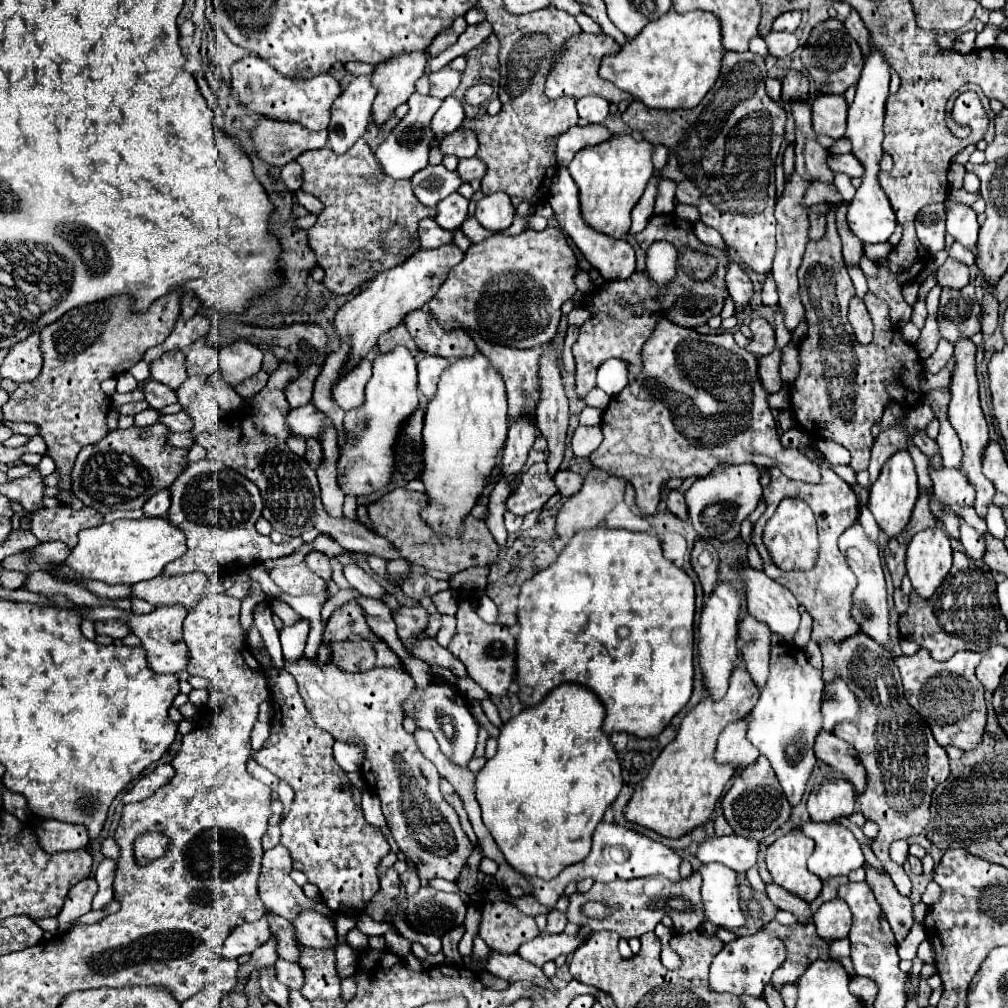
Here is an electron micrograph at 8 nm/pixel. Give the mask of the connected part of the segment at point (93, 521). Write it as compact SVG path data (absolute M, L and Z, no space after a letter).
M59 504L57 508L41 508L35 514L31 514L31 534L39 542L65 542L69 548L77 544L77 534L83 528L93 528L103 524L103 514L95 512L93 508L81 508L73 510L65 504Z

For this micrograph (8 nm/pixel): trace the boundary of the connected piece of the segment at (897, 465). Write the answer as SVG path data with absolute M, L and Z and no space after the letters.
M899 450L899 452L895 452L883 464L877 482L869 490L869 506L867 508L875 516L877 524L881 526L881 530L885 530L893 538L909 522L909 516L913 512L913 506L915 506L917 496L919 496L919 484L917 484L917 472L915 472L913 458L911 458L909 450Z

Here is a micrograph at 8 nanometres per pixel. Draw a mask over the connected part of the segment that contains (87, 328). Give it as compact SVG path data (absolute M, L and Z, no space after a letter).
M169 292L167 296L155 300L155 304L147 308L147 312L131 312L131 296L115 296L115 300L99 300L99 304L85 304L85 308L75 308L67 312L67 316L61 316L59 320L41 330L45 360L43 370L35 380L19 384L17 390L9 394L9 402L3 406L3 418L9 422L33 422L41 428L41 438L47 444L47 456L55 460L57 470L63 476L63 480L59 482L59 488L63 490L59 496L61 502L67 500L67 492L71 490L69 474L73 470L77 452L83 446L95 444L107 436L105 418L111 408L111 398L99 388L99 384L107 378L115 378L127 372L143 358L149 348L163 344L181 314L181 298L183 292Z

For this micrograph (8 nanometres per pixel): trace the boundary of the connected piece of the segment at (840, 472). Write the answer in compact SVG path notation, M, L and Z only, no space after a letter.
M828 461L827 466L831 468L839 477L841 477L845 482L849 485L856 484L856 472L850 467L850 465L845 466L833 466L829 464Z

